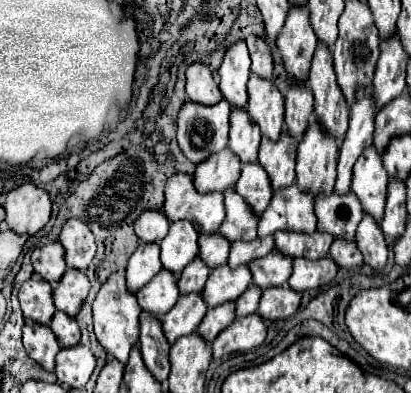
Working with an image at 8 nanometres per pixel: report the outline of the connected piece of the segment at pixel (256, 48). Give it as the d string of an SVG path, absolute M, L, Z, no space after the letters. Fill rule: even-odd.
M249 36L247 40L247 48L249 48L249 54L251 54L251 72L257 74L259 78L271 78L271 72L273 72L273 60L271 60L271 50L269 46L257 38L257 36Z

